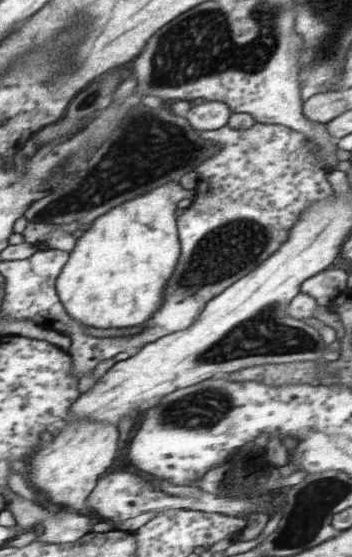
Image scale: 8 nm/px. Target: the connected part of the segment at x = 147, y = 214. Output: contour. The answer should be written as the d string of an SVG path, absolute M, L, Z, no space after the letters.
M166 182L146 192L146 196L138 196L98 216L72 248L70 258L55 283L55 292L68 316L92 328L126 328L148 321L154 310L163 304L164 284L172 276L180 254L174 224L174 204L184 199L193 201L193 195L193 190L182 190L178 182Z

